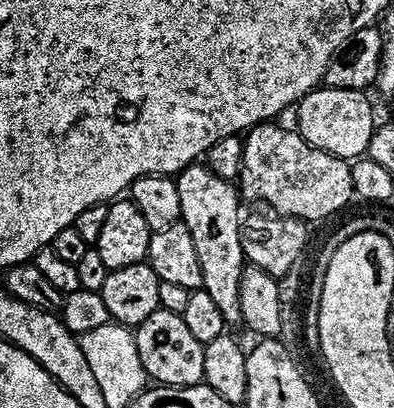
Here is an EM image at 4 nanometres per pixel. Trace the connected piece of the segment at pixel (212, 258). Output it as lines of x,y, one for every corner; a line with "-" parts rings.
197,161
185,167
175,176
178,189
178,202
182,204
180,222
190,229
190,238
198,253
198,265
202,265
203,290
210,293
218,309
222,312
225,324
239,324
238,281
246,260
242,253
240,224
242,222
242,200
237,188
231,182
218,177
203,162

